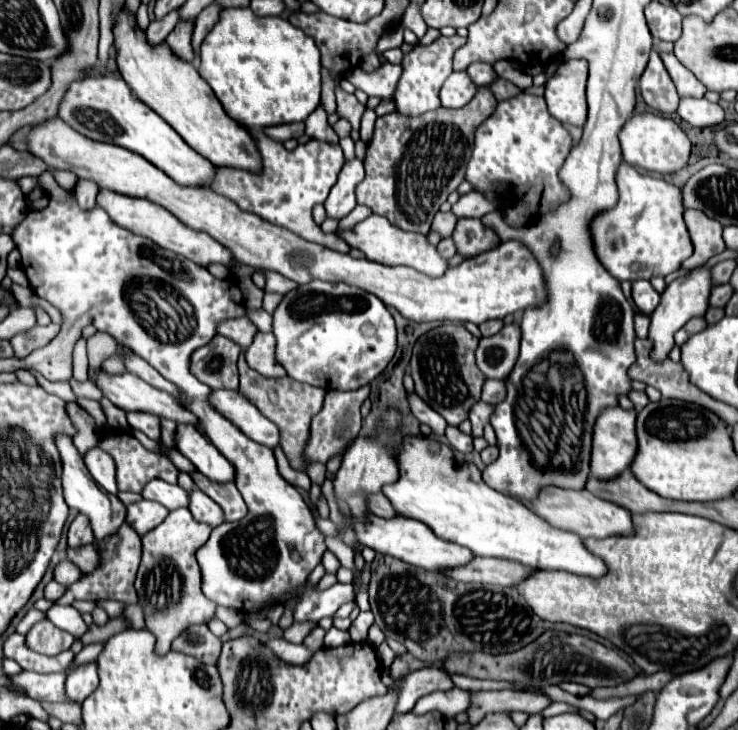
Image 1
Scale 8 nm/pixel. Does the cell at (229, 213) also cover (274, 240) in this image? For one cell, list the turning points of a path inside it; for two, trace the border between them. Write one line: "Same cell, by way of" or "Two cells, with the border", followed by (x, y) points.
Same cell, by way of (261, 245)

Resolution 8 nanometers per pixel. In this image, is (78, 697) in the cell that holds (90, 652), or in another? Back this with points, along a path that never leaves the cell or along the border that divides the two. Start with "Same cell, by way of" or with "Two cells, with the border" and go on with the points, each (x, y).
Two cells, with the border (66, 674), (69, 674), (71, 673), (71, 671), (74, 671), (77, 667), (79, 667), (79, 665), (88, 662), (96, 662)

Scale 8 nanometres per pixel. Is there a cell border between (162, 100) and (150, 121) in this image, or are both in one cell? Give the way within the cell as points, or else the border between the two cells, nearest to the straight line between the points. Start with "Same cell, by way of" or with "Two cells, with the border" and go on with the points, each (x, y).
Two cells, with the border (120, 76), (145, 105), (151, 107), (157, 115), (165, 119), (179, 133), (183, 141), (191, 149), (197, 151), (199, 155), (206, 157), (216, 167)

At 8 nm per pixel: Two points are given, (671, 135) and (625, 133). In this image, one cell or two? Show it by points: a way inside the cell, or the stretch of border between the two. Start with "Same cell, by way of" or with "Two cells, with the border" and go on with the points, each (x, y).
Same cell, by way of (646, 137)

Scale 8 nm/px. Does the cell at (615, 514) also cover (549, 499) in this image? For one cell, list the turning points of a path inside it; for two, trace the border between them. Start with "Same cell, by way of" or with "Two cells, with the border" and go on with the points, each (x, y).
Same cell, by way of (613, 524)

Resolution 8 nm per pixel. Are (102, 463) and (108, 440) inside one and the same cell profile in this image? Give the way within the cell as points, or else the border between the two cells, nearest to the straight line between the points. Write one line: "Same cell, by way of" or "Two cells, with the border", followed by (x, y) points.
Two cells, with the border (96, 447), (102, 449), (104, 452), (107, 452), (113, 458), (116, 465), (116, 479), (118, 489), (120, 492)

